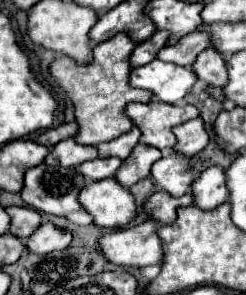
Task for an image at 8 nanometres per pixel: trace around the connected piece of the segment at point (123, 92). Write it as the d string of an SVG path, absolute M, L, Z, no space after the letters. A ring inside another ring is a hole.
M116 34L114 38L94 46L94 60L90 64L76 64L70 56L60 56L52 62L50 74L56 78L60 88L72 98L76 120L80 132L76 142L98 146L102 142L114 140L120 134L128 132L134 122L126 116L126 106L130 102L150 102L152 94L148 90L138 90L130 86L130 56L136 48L136 42L128 34Z

